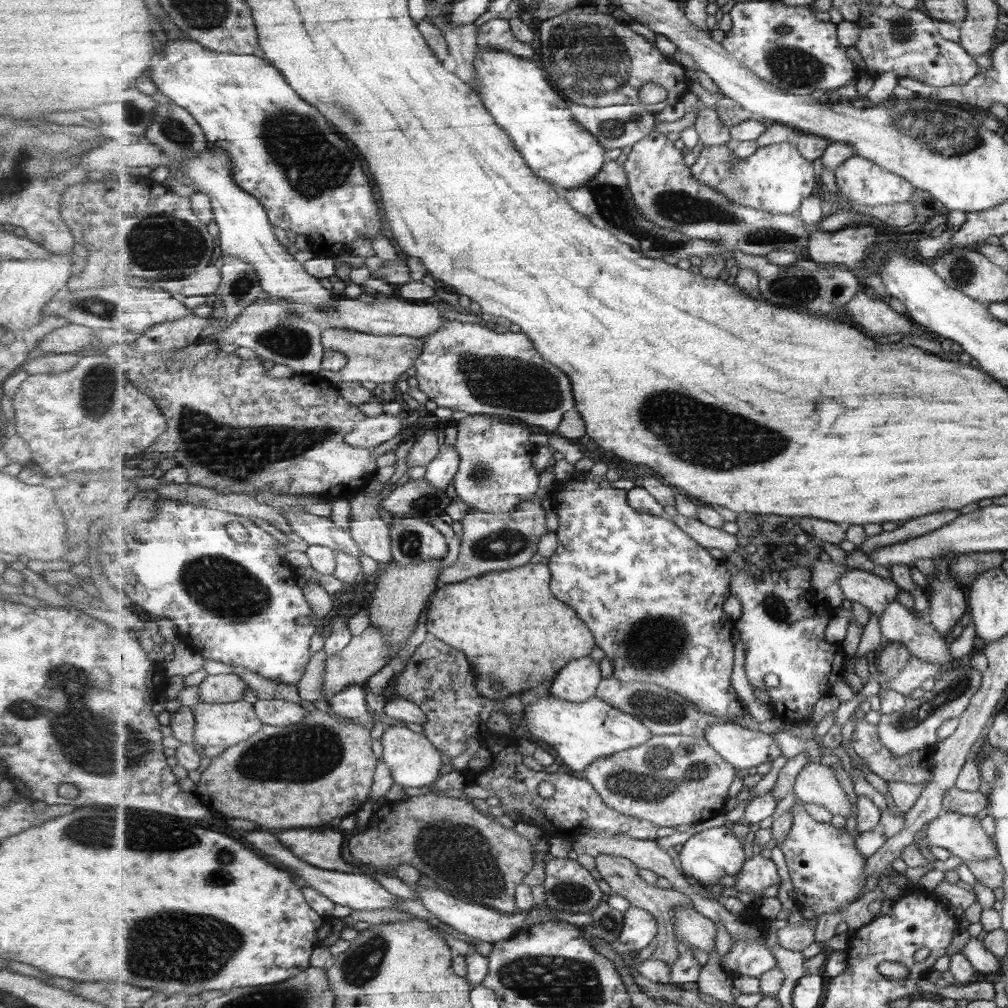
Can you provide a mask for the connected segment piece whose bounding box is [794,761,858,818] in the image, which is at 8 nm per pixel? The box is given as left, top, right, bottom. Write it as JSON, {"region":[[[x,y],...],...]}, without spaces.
{"region":[[[809,762],[797,776],[794,786],[794,793],[798,799],[805,803],[815,803],[829,809],[833,814],[840,814],[845,817],[848,814],[857,816],[857,804],[849,802],[847,792],[843,790],[843,786],[839,784],[839,780],[835,778],[835,771],[831,767],[821,765],[816,762]]]}

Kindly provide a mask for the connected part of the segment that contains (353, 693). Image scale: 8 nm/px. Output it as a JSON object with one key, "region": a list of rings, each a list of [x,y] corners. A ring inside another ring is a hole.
{"region":[[[354,684],[329,699],[329,704],[337,716],[350,721],[365,719],[368,716],[367,692],[365,685]]]}

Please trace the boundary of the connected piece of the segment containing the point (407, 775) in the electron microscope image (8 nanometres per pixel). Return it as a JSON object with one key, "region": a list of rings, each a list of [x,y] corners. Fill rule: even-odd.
{"region":[[[399,724],[386,729],[380,739],[383,745],[381,760],[388,766],[393,782],[405,786],[412,792],[420,792],[433,785],[435,780],[441,776],[443,752],[423,732],[418,734],[405,726],[399,726]]]}

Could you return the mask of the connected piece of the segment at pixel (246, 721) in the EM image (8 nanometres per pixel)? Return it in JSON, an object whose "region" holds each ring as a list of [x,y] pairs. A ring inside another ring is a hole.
{"region":[[[245,700],[231,703],[199,702],[193,709],[196,718],[195,743],[203,747],[223,746],[228,749],[257,735],[264,726],[260,716],[257,716],[253,703]]]}

